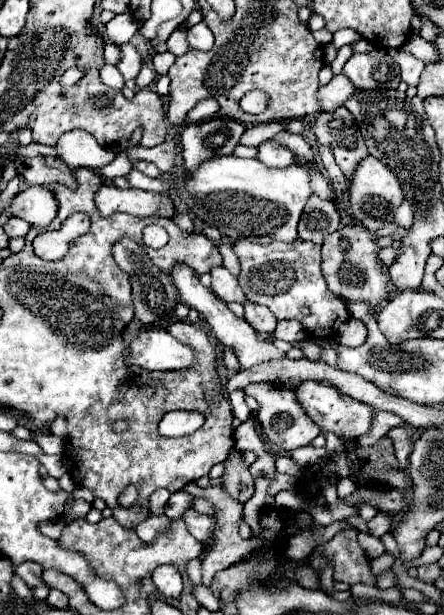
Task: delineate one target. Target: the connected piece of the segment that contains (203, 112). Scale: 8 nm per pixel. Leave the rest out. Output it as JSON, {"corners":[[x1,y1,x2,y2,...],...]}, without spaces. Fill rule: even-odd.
{"corners":[[202,99,190,113,188,113,188,123,196,123,196,121,200,121,200,119,208,119,208,117,214,117,216,113,220,111,220,105,218,105,218,101,216,99]]}

